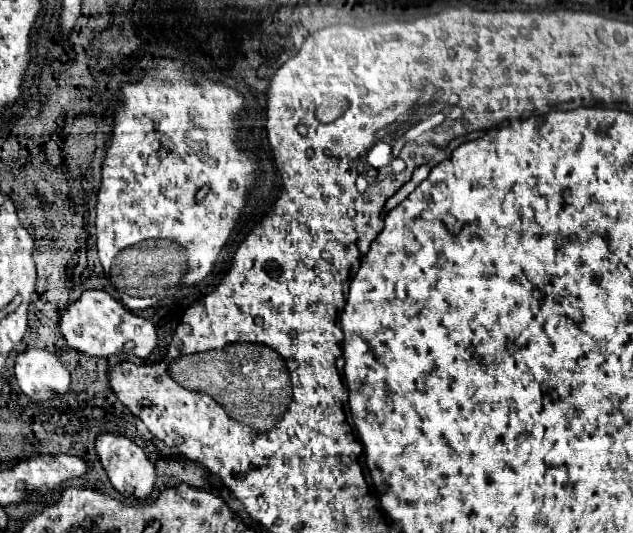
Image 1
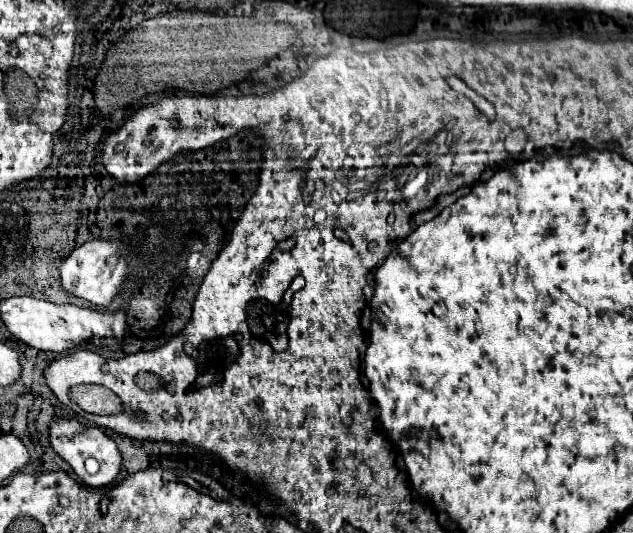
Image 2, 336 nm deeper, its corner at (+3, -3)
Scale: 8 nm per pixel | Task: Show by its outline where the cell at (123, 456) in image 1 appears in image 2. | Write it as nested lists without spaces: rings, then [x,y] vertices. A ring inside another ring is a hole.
[[[58,420],[50,426],[50,442],[52,442],[52,448],[72,466],[72,470],[88,484],[88,486],[94,486],[94,488],[102,488],[102,486],[108,486],[112,484],[118,474],[120,474],[120,468],[122,468],[122,454],[116,446],[116,442],[106,436],[98,426],[84,426],[80,424],[78,420]],[[86,458],[94,458],[98,460],[100,464],[100,470],[98,474],[88,474],[86,468],[84,468],[84,462]]]

